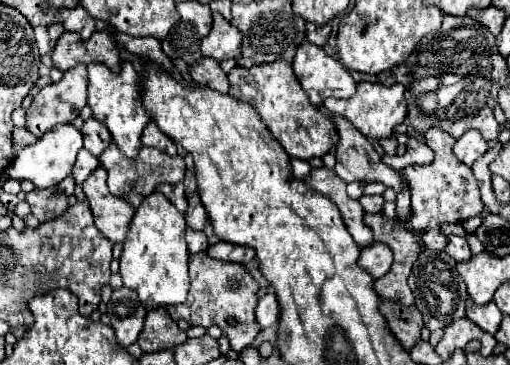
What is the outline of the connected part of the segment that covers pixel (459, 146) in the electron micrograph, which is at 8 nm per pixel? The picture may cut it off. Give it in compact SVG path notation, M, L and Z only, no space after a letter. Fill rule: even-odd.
M477 129L463 133L453 147L455 157L465 165L473 165L473 161L479 159L485 151L487 151L487 141L481 137L481 133L477 133Z

